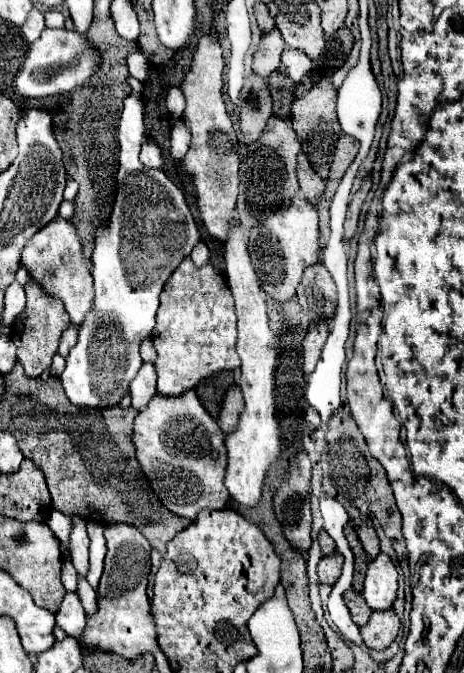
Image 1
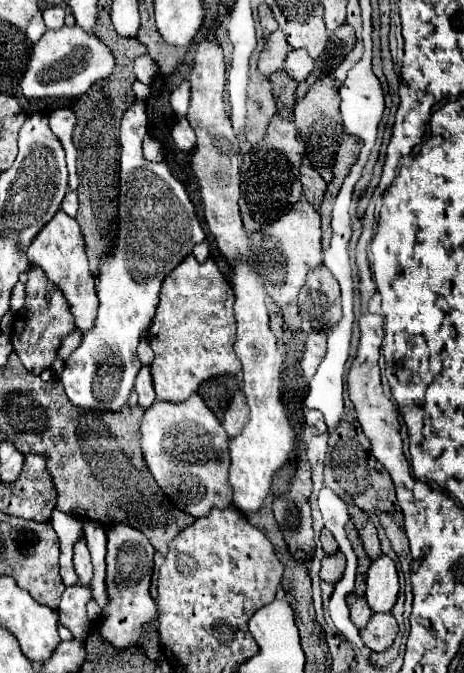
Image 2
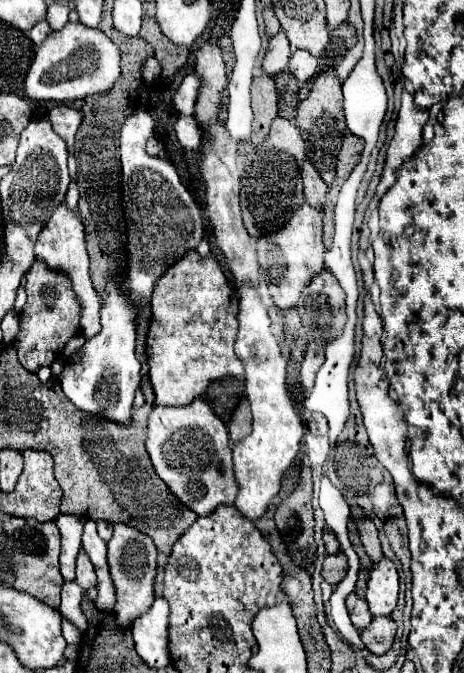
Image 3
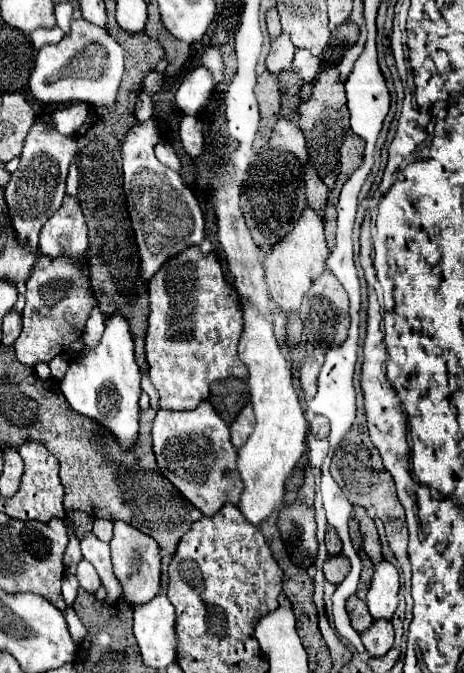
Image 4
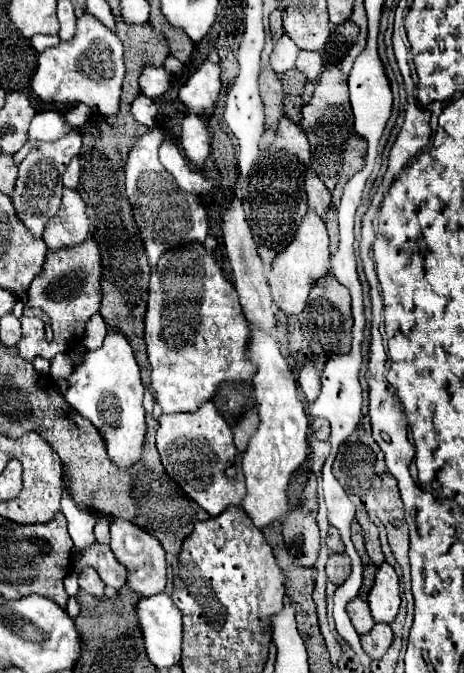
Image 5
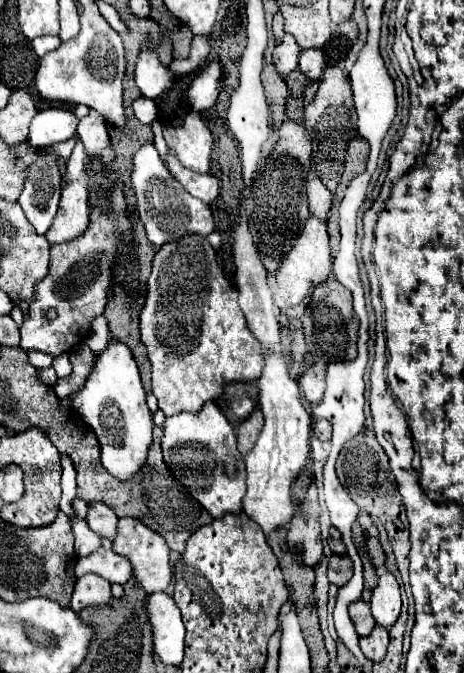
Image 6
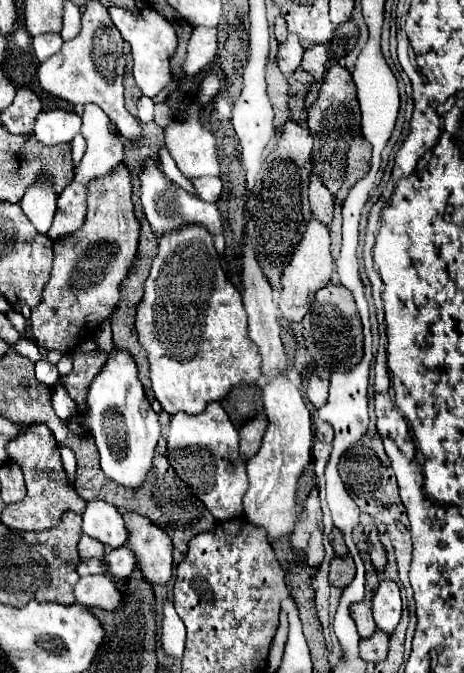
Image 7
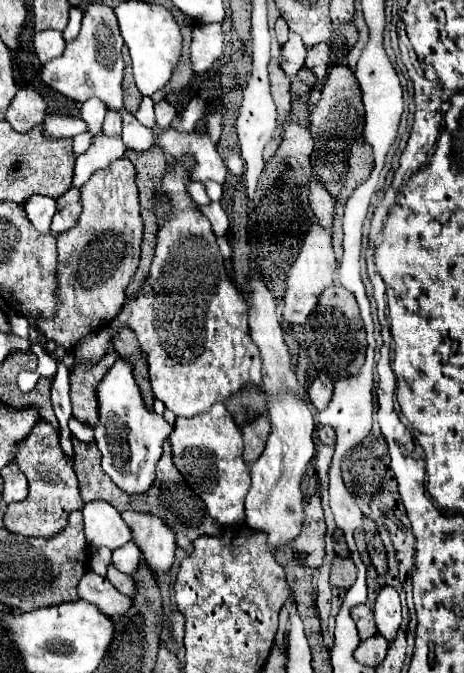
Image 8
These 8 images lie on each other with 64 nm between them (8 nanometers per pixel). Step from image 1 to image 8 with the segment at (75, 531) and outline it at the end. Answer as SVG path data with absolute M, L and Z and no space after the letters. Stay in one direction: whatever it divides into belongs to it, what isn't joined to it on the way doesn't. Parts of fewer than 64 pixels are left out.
M88 570L78 584L78 596L96 604L98 608L102 608L102 612L106 612L108 616L122 616L130 610L132 598L122 596L122 592L118 592L108 578Z

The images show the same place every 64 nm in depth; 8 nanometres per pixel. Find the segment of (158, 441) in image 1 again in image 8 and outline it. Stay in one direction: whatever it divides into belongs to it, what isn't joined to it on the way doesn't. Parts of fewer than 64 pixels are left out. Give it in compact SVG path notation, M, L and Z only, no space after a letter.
M214 404L208 412L192 418L176 418L170 436L174 466L190 488L204 500L210 516L222 526L244 522L244 498L250 490L250 470L242 460L242 434L224 404Z

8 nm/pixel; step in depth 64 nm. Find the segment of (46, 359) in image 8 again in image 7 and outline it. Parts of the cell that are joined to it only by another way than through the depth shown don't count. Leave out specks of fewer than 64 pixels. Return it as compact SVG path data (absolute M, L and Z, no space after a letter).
M41 359L35 364L35 377L40 383L52 387L56 384L60 374L56 365L46 359Z

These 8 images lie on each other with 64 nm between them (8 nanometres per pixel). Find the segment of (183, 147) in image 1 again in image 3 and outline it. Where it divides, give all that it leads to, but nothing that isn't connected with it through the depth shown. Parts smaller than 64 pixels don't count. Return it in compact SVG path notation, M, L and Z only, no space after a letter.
M180 116L174 128L176 128L178 142L186 150L198 150L202 146L202 130L198 128L198 122L194 120L194 116Z

